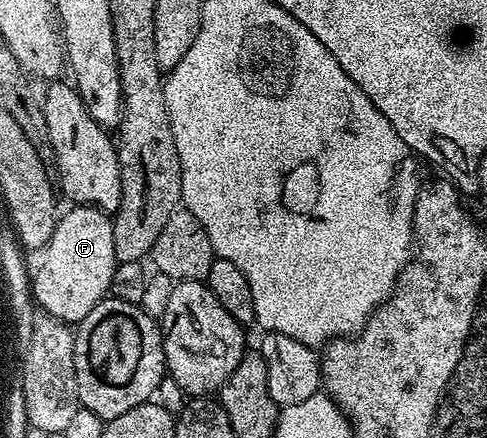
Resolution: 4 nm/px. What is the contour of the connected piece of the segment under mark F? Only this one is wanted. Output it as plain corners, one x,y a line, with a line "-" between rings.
73,206
65,217
58,219
53,225
53,236
43,249
45,257
41,260
41,269
37,272
37,280
32,281
31,292
36,303
45,307
44,311
57,320
79,322
96,304
106,299
109,283
113,277
115,261
113,259
113,222
106,213
92,206

